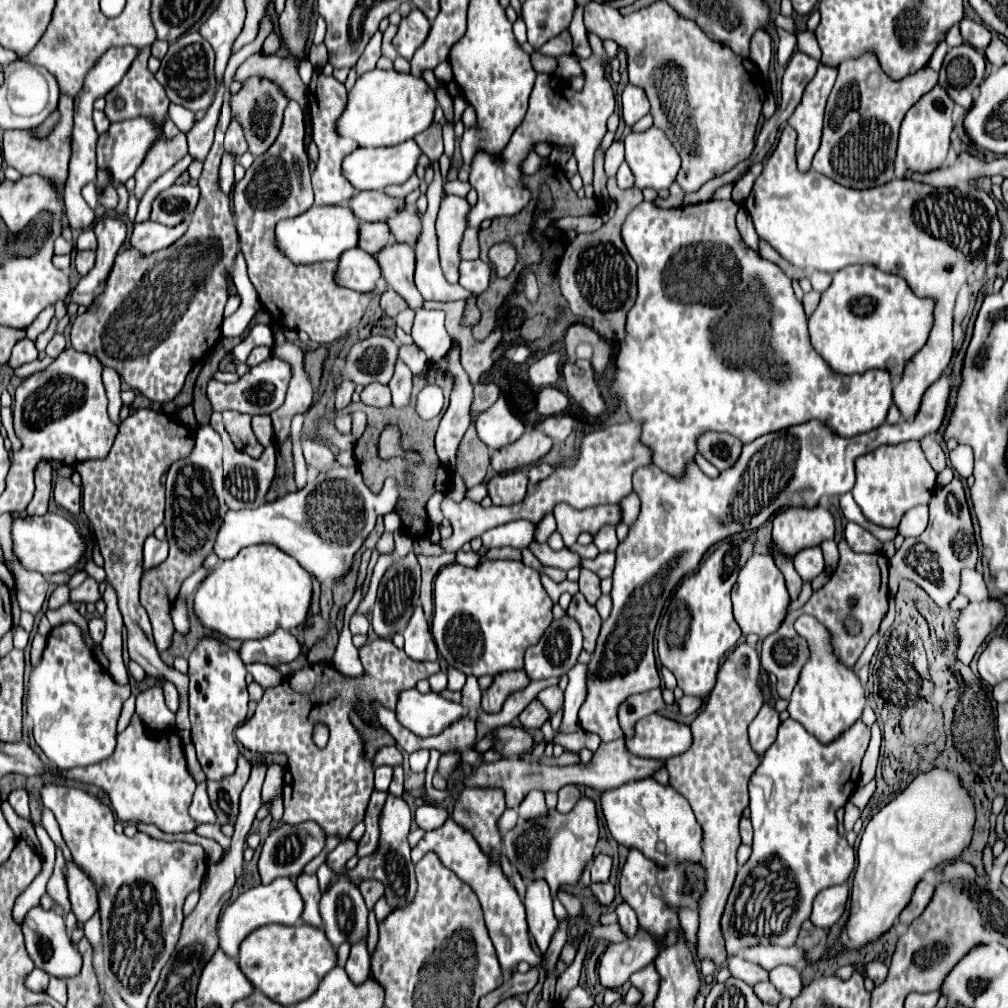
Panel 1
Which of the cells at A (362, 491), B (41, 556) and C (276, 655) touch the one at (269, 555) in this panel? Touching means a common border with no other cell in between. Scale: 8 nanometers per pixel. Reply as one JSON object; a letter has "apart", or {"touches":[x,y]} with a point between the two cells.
{"A":{"touches":[275,546]},"B":"apart","C":{"touches":[267,635]}}

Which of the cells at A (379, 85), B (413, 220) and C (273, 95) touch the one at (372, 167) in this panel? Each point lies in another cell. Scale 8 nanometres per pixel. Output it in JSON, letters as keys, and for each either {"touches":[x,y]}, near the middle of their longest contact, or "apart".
{"A":{"touches":[386,146]},"B":"apart","C":"apart"}

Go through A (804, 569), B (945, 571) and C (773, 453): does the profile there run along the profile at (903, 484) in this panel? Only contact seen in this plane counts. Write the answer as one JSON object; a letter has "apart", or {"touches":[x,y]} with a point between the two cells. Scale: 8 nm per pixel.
{"A":"apart","B":{"touches":[931,495]},"C":{"touches":[871,451]}}

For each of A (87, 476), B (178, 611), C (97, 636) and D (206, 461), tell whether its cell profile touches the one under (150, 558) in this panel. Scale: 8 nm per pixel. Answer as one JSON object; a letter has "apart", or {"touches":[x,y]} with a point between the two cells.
{"A":{"touches":[142,550]},"B":"apart","C":"apart","D":{"touches":[164,560]}}

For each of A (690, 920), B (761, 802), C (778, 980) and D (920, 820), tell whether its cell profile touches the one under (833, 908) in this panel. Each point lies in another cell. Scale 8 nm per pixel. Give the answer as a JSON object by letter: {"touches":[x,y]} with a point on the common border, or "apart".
{"A":"apart","B":{"touches":[819,892]},"C":"apart","D":{"touches":[848,892]}}

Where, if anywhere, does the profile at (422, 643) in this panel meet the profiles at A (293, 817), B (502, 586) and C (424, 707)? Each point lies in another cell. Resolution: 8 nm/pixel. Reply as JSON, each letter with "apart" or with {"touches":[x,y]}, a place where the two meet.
{"A":{"touches":[415,659]},"B":{"touches":[433,638]},"C":"apart"}

